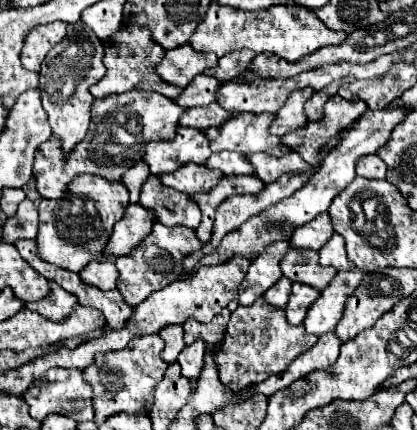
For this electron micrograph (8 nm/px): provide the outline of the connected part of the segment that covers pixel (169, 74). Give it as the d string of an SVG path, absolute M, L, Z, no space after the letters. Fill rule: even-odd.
M186 43L166 51L164 59L156 67L156 73L170 85L184 89L196 75L204 73L204 69L212 65L218 65L218 57L214 53L198 53Z

